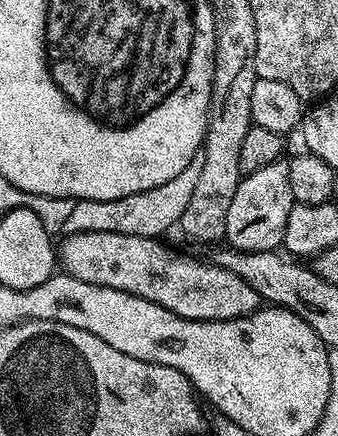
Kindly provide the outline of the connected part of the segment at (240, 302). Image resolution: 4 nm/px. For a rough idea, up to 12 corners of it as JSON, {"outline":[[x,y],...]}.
{"outline":[[75,233],[64,274],[155,301],[184,319],[231,321],[261,295],[157,239]]}

